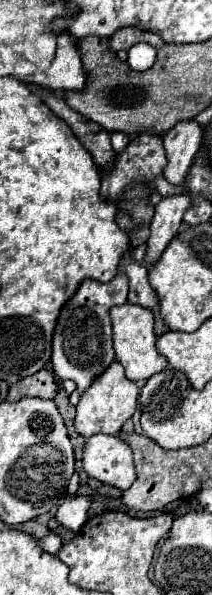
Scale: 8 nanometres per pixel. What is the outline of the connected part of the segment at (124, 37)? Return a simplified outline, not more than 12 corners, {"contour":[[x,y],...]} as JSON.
{"contour":[[135,26],[107,38],[107,50],[117,54],[139,42],[165,46],[157,34]]}

